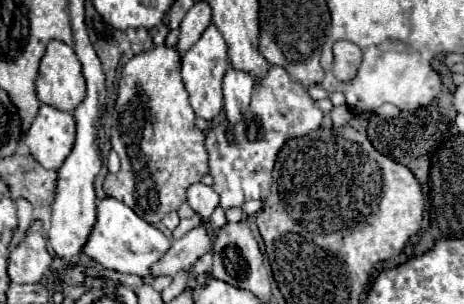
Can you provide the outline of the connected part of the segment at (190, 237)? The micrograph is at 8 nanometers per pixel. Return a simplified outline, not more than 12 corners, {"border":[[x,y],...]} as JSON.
{"border":[[208,223],[174,241],[144,283],[174,275],[212,249]]}

